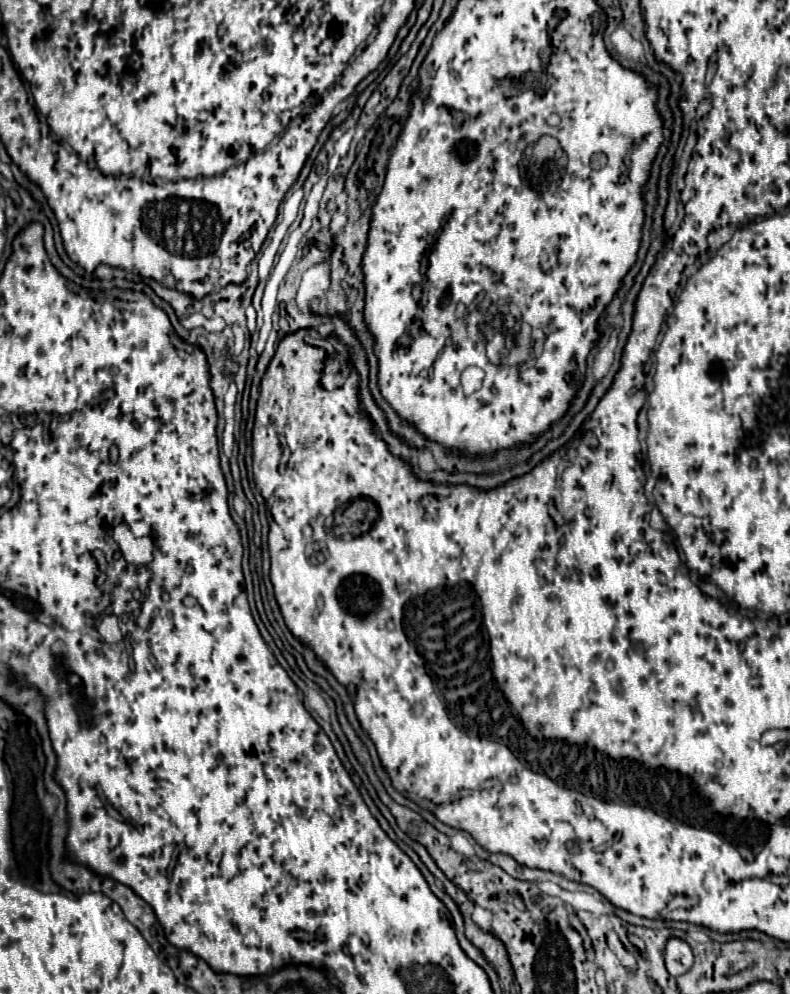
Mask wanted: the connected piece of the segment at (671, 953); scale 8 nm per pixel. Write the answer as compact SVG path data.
M671 938L665 948L665 966L673 976L687 972L693 966L693 952L685 940Z

